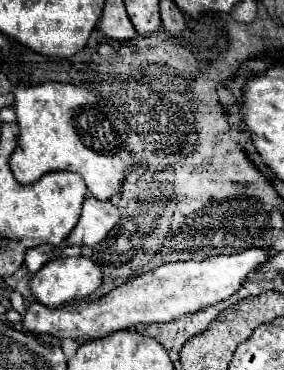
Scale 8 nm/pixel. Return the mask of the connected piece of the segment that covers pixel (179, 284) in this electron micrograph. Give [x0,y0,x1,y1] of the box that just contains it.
[23,250,267,340]

